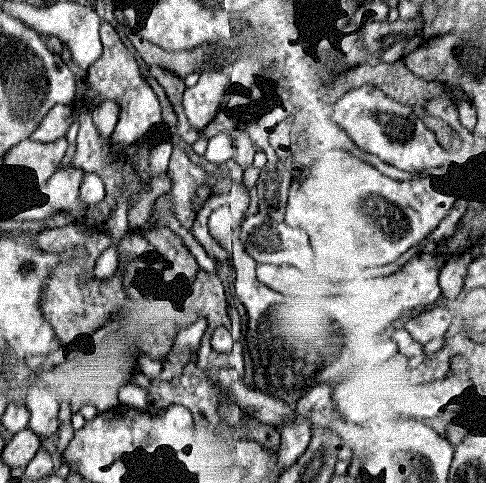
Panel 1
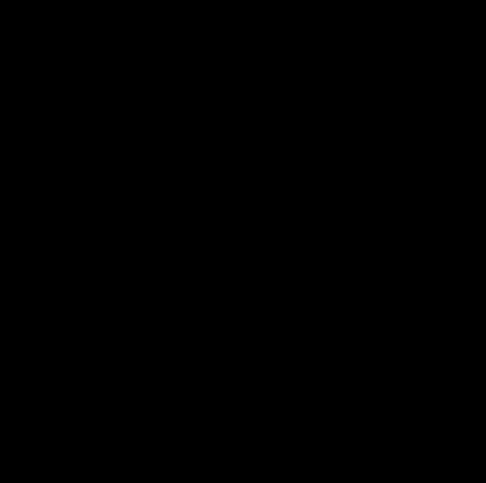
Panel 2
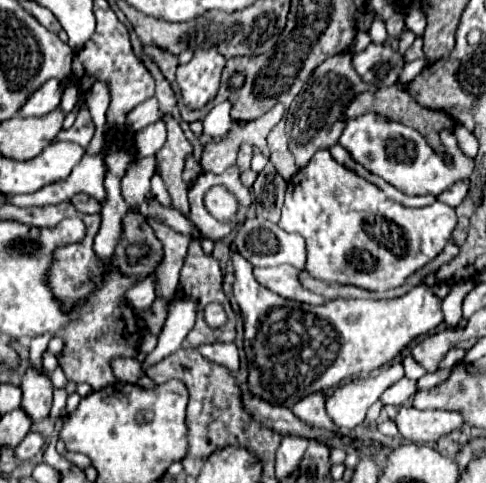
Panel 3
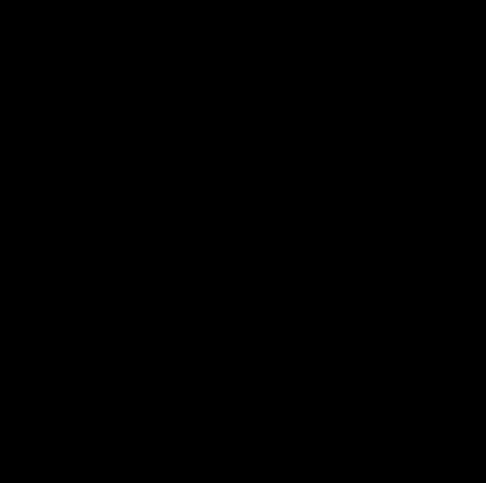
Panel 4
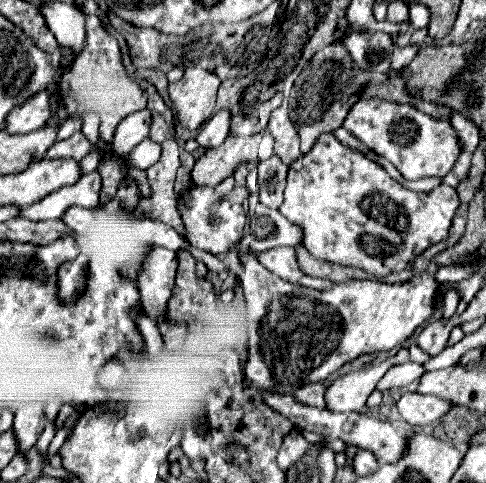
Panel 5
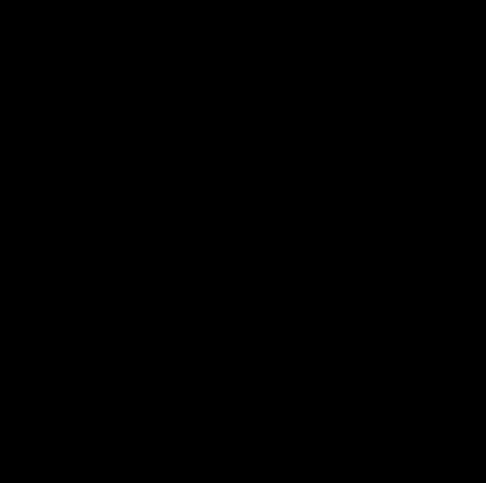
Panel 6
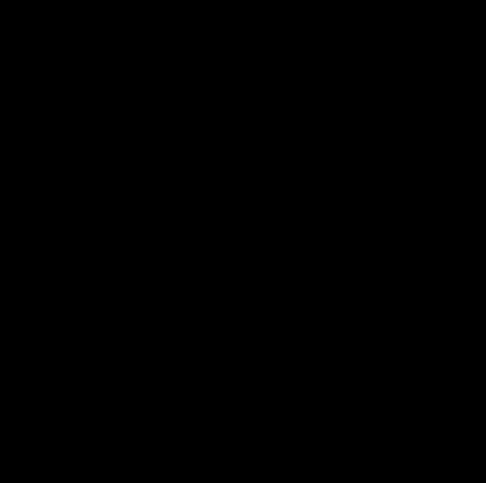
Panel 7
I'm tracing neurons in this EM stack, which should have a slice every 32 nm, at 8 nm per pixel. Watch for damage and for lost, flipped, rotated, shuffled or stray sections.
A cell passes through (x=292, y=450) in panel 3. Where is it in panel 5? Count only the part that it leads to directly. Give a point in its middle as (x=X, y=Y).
(x=294, y=447)

